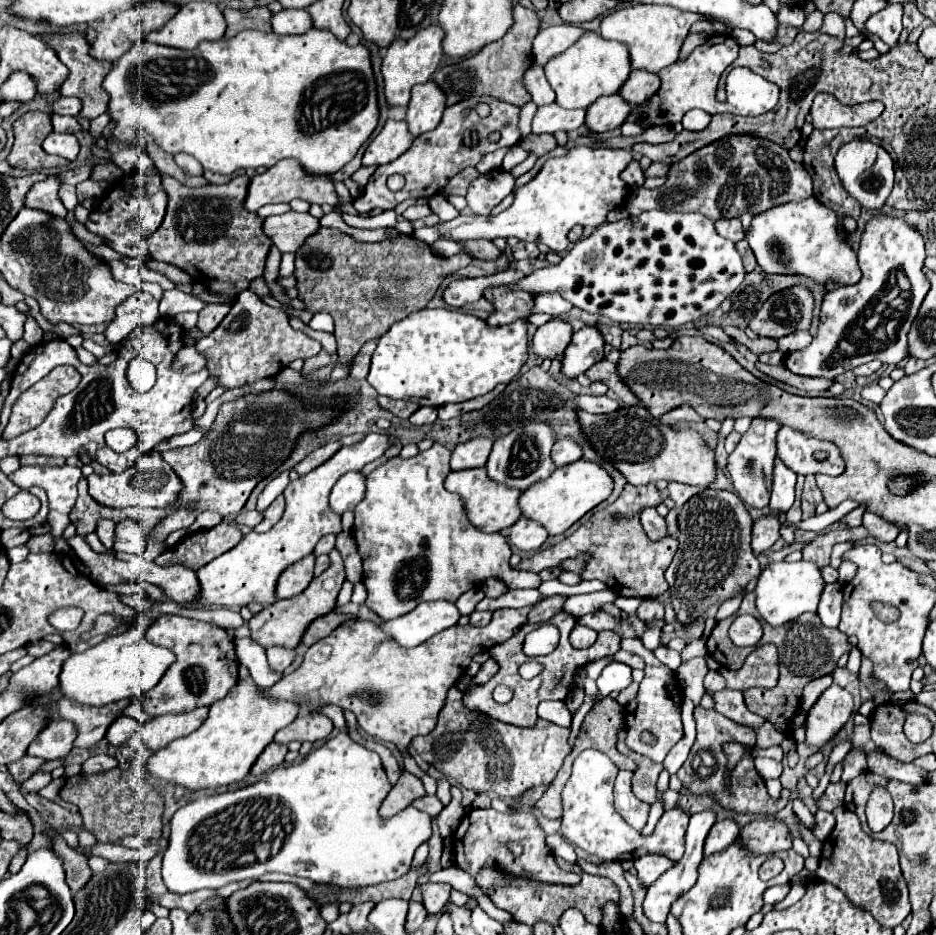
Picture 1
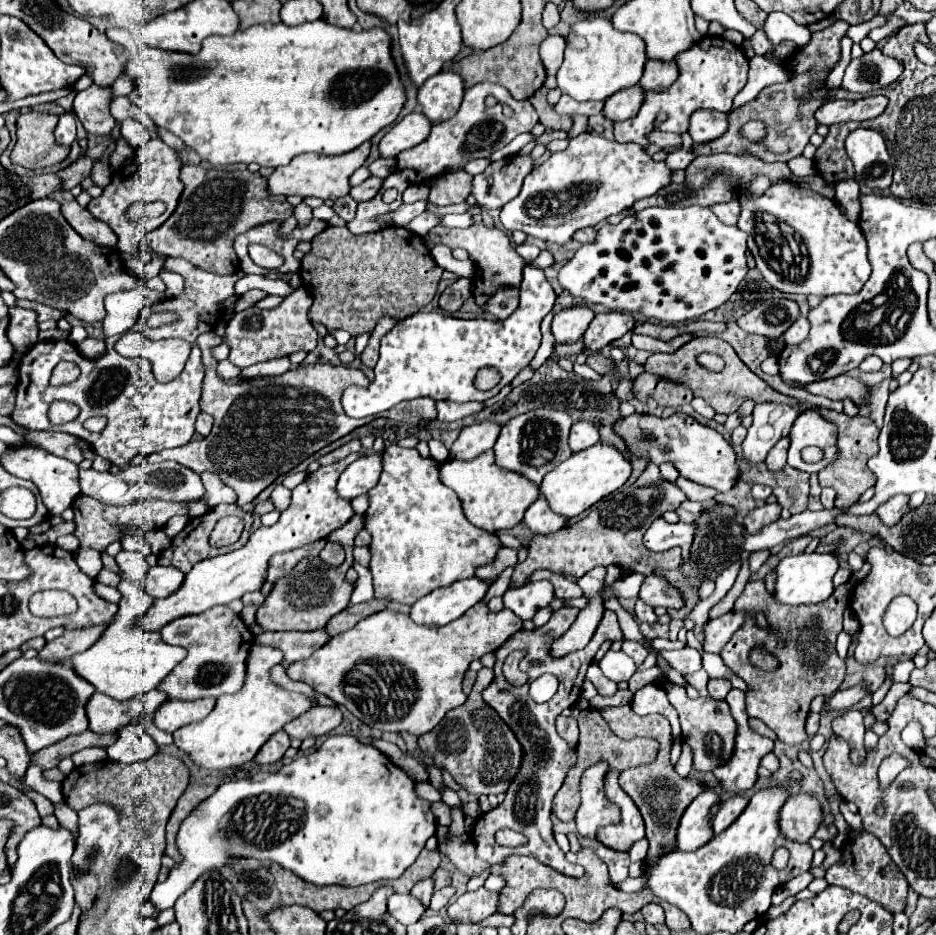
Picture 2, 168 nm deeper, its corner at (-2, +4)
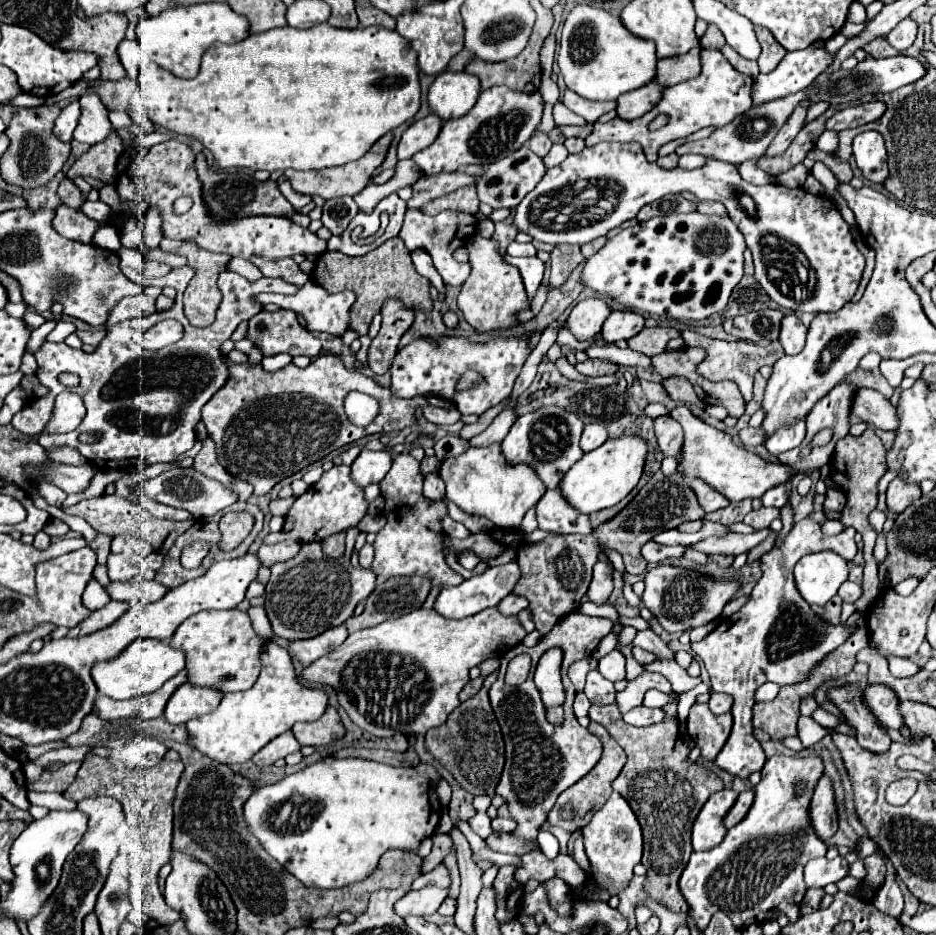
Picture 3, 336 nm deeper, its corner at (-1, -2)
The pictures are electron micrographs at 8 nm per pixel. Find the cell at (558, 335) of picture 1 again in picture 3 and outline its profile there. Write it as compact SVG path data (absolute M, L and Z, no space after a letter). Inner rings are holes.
M587 298L573 306L571 314L565 320L565 328L579 340L585 342L599 334L605 318L611 314L609 306L601 298Z

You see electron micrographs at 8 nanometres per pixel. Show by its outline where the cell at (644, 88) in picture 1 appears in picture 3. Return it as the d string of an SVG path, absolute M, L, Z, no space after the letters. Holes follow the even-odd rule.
M693 48L687 54L681 56L673 56L673 58L663 58L657 62L657 74L655 74L655 82L663 88L675 86L679 82L685 82L689 78L695 78L701 70L699 64L699 50L701 48Z

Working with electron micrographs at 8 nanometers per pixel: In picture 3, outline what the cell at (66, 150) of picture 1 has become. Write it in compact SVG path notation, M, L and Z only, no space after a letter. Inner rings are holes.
M71 102L69 106L65 106L55 122L53 134L61 140L61 142L71 142L73 140L73 130L77 126L77 118L79 118L81 110L79 110L79 102Z

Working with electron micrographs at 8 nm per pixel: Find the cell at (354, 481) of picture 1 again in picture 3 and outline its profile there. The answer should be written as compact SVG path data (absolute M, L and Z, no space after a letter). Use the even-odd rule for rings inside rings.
M361 450L361 454L351 464L351 480L365 488L369 484L379 484L383 476L391 468L391 454L389 452L373 452L373 450Z

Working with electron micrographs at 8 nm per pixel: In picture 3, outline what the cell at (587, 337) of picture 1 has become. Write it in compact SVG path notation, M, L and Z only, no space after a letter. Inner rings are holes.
M611 312L601 328L601 340L605 344L615 344L619 340L629 340L643 330L643 316L635 312Z

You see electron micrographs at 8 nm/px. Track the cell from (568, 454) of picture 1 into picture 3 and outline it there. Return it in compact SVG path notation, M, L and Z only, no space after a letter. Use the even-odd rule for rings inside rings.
M587 424L583 428L579 446L581 446L583 452L591 452L591 450L599 448L605 440L607 440L607 430L603 426L599 426L599 424Z

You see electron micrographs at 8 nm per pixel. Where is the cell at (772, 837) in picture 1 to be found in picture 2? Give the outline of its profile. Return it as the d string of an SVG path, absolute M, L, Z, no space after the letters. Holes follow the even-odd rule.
M798 792L780 810L780 830L796 842L808 842L822 824L822 808L816 796Z

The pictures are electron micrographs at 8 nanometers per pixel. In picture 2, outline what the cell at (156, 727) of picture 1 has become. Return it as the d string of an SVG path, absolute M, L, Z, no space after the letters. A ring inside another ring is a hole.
M168 698L154 714L154 724L160 730L166 732L174 732L186 724L192 722L200 722L204 720L212 708L214 708L216 700L214 698L200 698L200 700L176 700L176 698Z

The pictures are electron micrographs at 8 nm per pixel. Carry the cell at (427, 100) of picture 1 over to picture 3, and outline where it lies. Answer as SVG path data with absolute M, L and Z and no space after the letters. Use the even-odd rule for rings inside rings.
M441 72L429 86L427 102L443 122L465 116L479 96L479 80L467 72Z

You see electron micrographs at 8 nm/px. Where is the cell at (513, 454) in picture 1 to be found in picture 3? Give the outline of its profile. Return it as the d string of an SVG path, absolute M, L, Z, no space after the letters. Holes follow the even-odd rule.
M545 406L531 414L519 416L505 436L501 450L509 464L531 466L547 488L555 488L561 476L583 456L583 450L579 448L581 430L583 422L577 418L577 414L567 412L559 406Z

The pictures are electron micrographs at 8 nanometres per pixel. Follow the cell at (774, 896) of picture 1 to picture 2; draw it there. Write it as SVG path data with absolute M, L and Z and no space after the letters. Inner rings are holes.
M804 872L804 874L800 874L800 876L792 878L788 884L784 884L784 888L780 888L780 890L776 890L776 892L774 892L774 896L772 896L772 906L780 904L780 902L782 902L784 898L788 898L788 896L798 894L798 892L800 892L800 890L804 890L812 880L814 880L812 872Z

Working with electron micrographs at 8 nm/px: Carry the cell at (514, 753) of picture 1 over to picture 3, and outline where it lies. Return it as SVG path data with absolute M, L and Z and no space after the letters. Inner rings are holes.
M497 672L487 676L477 696L455 708L445 724L441 724L439 728L431 728L425 734L427 752L433 754L433 758L451 772L451 776L461 784L461 788L471 792L473 796L481 796L481 794L495 796L495 786L499 784L499 776L505 766L503 736L487 696L495 678Z

